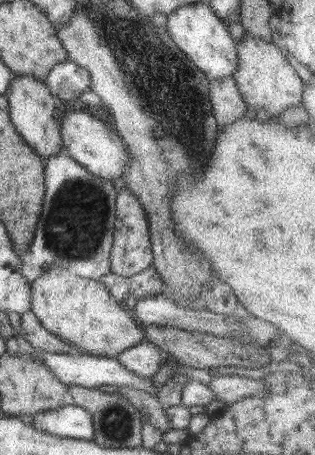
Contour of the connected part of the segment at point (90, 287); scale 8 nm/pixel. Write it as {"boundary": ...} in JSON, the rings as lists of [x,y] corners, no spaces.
{"boundary":[[[53,264],[30,284],[30,311],[45,330],[74,349],[94,356],[115,358],[121,350],[144,339],[140,324],[125,312],[123,305],[115,301],[105,286]]]}

